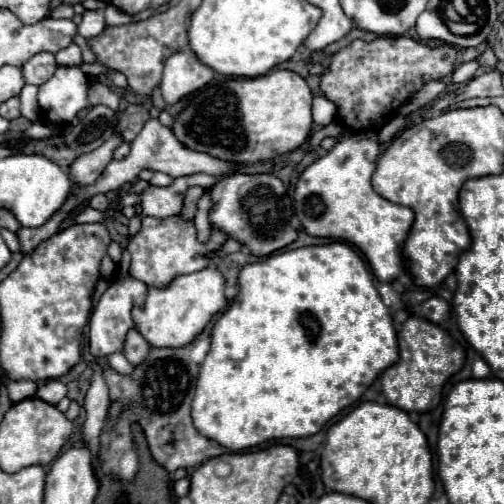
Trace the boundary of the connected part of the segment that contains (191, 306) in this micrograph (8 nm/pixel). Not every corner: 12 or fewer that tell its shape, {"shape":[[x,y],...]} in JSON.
{"shape":[[209,267],[149,287],[131,315],[151,347],[185,347],[225,307]]}

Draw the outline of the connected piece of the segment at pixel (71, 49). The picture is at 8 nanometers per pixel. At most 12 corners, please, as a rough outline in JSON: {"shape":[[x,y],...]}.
{"shape":[[69,45],[57,55],[57,65],[81,65],[81,47]]}

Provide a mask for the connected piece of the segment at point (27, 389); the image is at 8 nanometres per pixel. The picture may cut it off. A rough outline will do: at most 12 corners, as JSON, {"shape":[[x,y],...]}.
{"shape":[[9,381],[11,401],[33,397],[37,383],[33,381]]}

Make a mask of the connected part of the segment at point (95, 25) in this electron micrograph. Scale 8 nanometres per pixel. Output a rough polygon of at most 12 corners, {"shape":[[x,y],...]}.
{"shape":[[85,11],[77,33],[85,39],[105,29],[103,11]]}

